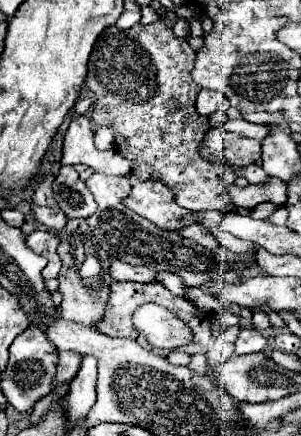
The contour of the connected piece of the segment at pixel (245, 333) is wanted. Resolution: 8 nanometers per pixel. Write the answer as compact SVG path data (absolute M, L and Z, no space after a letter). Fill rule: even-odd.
M241 328L239 338L235 342L235 354L253 354L253 352L261 352L265 348L267 340L265 336L261 336L257 330L253 328Z

